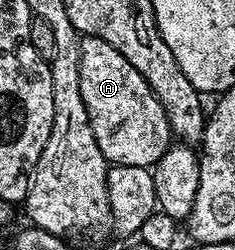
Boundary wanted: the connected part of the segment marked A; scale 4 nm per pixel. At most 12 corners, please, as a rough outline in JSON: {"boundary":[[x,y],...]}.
{"boundary":[[82,36],[80,98],[100,154],[153,169],[164,106],[108,42]]}

